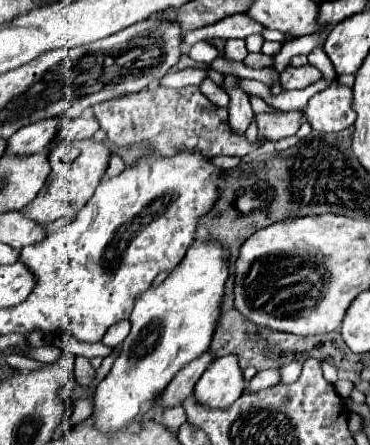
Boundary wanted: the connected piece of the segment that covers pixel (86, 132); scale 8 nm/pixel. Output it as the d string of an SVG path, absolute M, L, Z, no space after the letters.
M85 115L85 117L77 117L77 119L63 119L53 145L59 141L81 141L81 139L89 139L93 137L93 133L99 129L97 119L93 115Z

